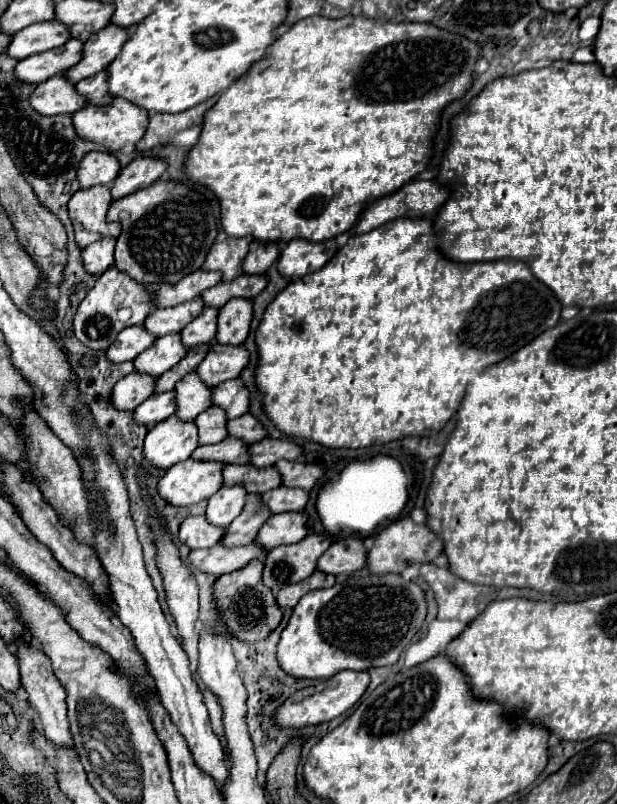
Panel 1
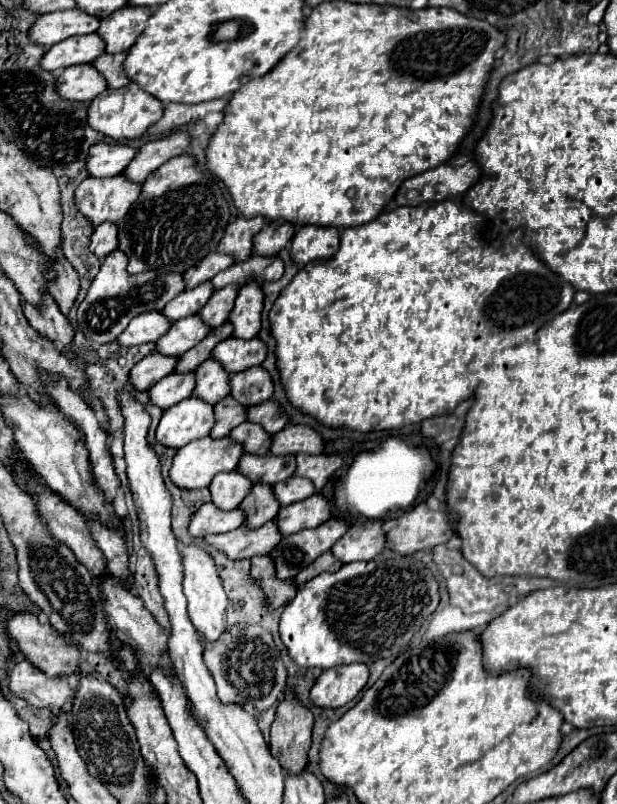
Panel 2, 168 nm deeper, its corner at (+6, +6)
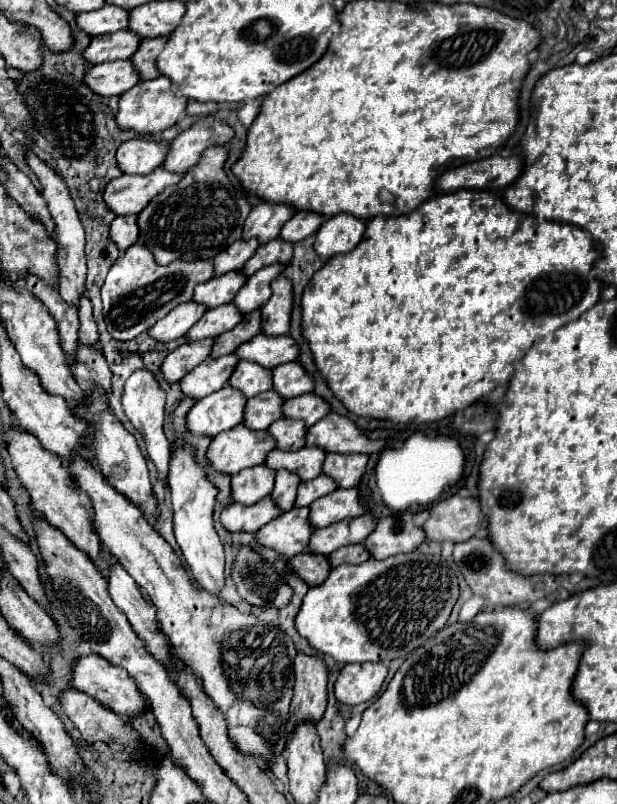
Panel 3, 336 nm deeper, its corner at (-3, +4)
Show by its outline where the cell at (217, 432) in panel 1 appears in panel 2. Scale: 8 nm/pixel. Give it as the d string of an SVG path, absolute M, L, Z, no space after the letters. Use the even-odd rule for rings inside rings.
M228 396L214 406L214 414L216 414L216 424L212 428L212 436L222 438L228 436L232 428L240 426L246 420L246 406L234 402L234 398Z

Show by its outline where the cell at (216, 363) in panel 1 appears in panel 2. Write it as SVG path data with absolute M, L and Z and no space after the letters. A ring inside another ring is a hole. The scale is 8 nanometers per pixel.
M228 338L220 342L212 358L222 362L228 372L242 372L252 366L260 366L268 354L268 346L260 338L252 340L240 340L240 338Z

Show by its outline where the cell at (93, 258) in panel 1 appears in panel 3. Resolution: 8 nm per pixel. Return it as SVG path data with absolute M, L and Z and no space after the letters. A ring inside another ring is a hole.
M117 216L111 222L111 240L117 244L121 252L125 252L139 238L139 230L135 224L135 216Z

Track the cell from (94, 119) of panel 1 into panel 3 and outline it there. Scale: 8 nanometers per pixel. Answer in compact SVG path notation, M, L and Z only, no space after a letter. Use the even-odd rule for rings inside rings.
M159 76L155 80L137 82L131 90L127 90L119 96L119 110L115 114L115 122L121 130L133 130L141 136L157 134L157 132L167 130L181 118L181 114L185 112L185 104L187 104L187 100L171 94L169 80L165 76Z

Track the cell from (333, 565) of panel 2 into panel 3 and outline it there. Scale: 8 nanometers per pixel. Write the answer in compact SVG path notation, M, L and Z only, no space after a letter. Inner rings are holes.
M353 544L353 546L343 546L337 552L329 554L329 566L337 568L341 564L361 564L369 560L367 550L361 544Z

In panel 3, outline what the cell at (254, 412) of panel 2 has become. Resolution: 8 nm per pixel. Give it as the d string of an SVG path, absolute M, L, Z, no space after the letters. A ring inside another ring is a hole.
M305 394L283 402L283 416L291 420L303 420L307 428L311 428L327 414L329 414L329 404L315 394Z

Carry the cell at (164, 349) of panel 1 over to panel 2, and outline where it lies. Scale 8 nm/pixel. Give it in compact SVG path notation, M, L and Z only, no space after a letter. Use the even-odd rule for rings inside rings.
M196 314L182 318L172 324L172 328L158 340L158 352L166 356L182 356L192 346L196 346L212 328Z

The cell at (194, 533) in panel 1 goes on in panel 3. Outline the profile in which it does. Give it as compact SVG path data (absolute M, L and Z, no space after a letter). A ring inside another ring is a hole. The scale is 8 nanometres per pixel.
M263 498L251 506L245 504L229 504L221 512L221 524L229 532L257 532L263 524L271 522L281 512L273 506L271 498Z

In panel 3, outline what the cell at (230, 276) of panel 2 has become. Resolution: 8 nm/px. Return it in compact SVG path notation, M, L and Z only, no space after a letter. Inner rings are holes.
M275 238L263 246L257 248L257 252L249 258L249 262L241 268L241 274L245 278L249 278L251 274L255 274L257 270L261 270L263 266L269 266L269 264L289 264L293 260L293 246Z

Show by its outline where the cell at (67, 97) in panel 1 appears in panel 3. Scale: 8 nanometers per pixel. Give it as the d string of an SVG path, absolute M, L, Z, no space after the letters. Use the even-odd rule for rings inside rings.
M131 60L103 62L89 66L85 70L85 84L99 96L119 96L123 90L133 88L139 82L139 76L131 72Z

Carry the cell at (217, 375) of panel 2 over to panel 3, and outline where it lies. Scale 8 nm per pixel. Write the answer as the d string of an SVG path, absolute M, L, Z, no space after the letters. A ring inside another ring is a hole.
M241 360L229 378L229 386L239 390L247 398L259 392L267 392L271 390L271 370L259 368L253 362Z

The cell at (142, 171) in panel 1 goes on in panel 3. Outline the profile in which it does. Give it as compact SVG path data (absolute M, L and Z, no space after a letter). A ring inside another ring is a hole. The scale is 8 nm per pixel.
M213 116L201 118L197 124L183 130L173 142L169 142L169 152L161 168L167 172L183 174L187 168L191 168L191 164L195 164L195 160L199 160L205 148L225 144L231 138L233 130L227 124L219 122Z

